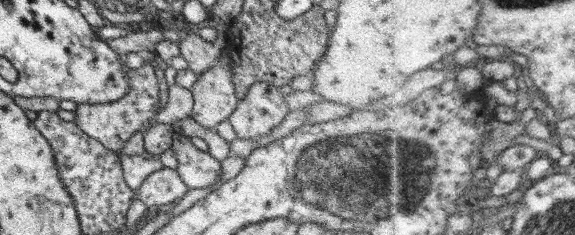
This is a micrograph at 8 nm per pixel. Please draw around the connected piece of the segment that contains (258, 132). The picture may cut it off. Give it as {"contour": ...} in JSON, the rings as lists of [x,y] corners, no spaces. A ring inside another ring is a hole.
{"contour":[[[256,82],[250,85],[243,98],[237,101],[236,108],[227,119],[238,138],[256,140],[270,134],[288,113],[284,96],[275,85],[268,82]]]}

